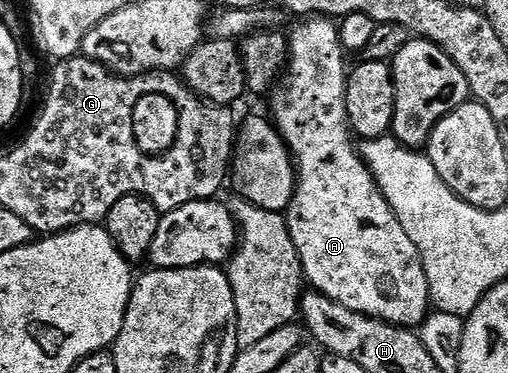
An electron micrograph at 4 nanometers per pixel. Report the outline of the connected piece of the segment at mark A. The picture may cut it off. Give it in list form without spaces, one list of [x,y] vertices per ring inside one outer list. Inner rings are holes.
[[[323,16],[301,22],[304,23],[290,34],[292,75],[288,78],[288,87],[277,96],[270,118],[294,155],[298,175],[296,193],[286,217],[304,265],[304,275],[313,291],[330,296],[330,300],[338,304],[346,304],[346,308],[354,312],[362,312],[368,318],[377,318],[392,326],[420,328],[429,318],[433,305],[431,284],[427,282],[419,249],[392,211],[371,168],[360,157],[349,127],[346,88],[350,70],[347,65],[344,67],[346,51],[340,39],[340,27]]]

